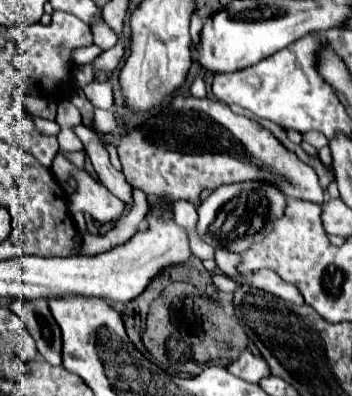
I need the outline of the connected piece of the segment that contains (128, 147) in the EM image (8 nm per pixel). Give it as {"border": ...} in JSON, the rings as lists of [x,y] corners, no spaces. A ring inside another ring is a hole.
{"border":[[[176,95],[168,107],[150,113],[140,125],[130,129],[118,143],[118,157],[124,167],[126,181],[144,191],[146,195],[164,197],[170,203],[174,201],[190,201],[192,205],[200,205],[200,193],[204,189],[218,189],[220,185],[240,183],[240,181],[268,181],[270,185],[276,185],[286,197],[312,201],[322,205],[324,203],[324,189],[318,183],[318,175],[314,169],[306,163],[302,163],[292,151],[288,151],[268,129],[264,129],[260,123],[236,115],[230,111],[228,105],[216,101],[216,99],[196,99],[196,97],[182,97]]]}

